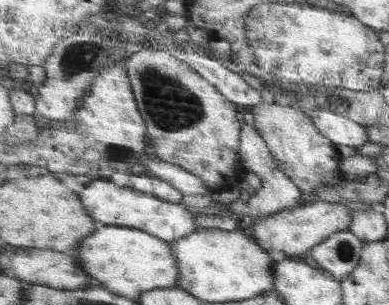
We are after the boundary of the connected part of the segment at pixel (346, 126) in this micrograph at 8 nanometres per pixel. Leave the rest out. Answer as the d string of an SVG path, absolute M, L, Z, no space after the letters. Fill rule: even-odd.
M324 105L307 113L314 119L318 128L338 145L358 147L371 141L365 125L339 112L328 110Z

